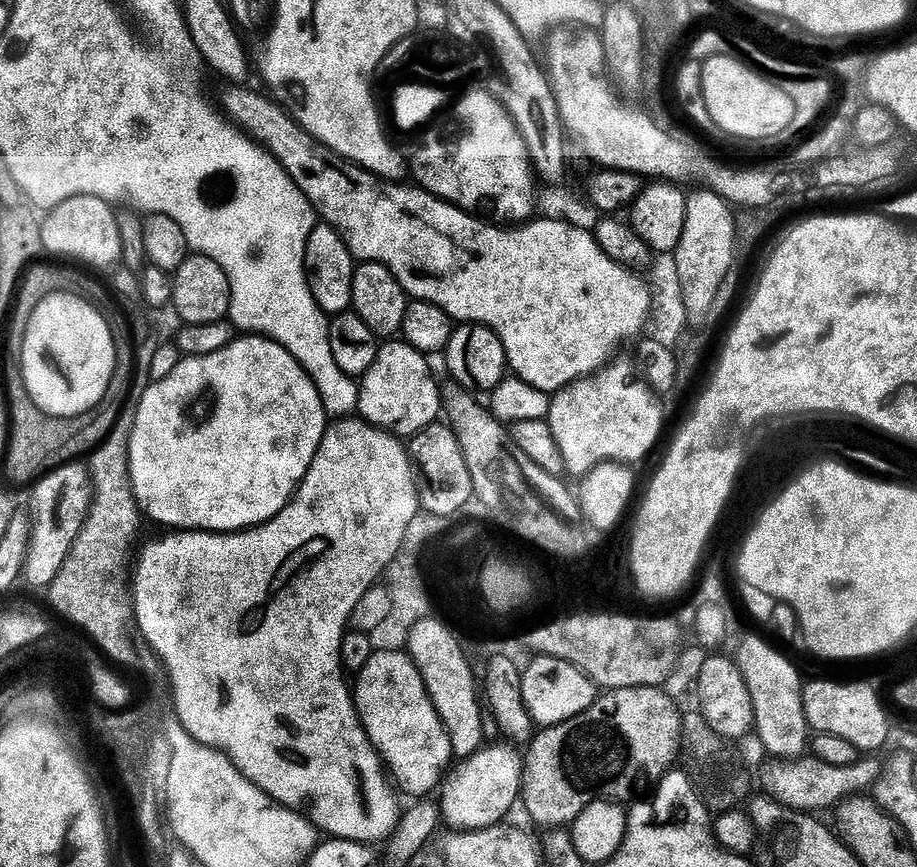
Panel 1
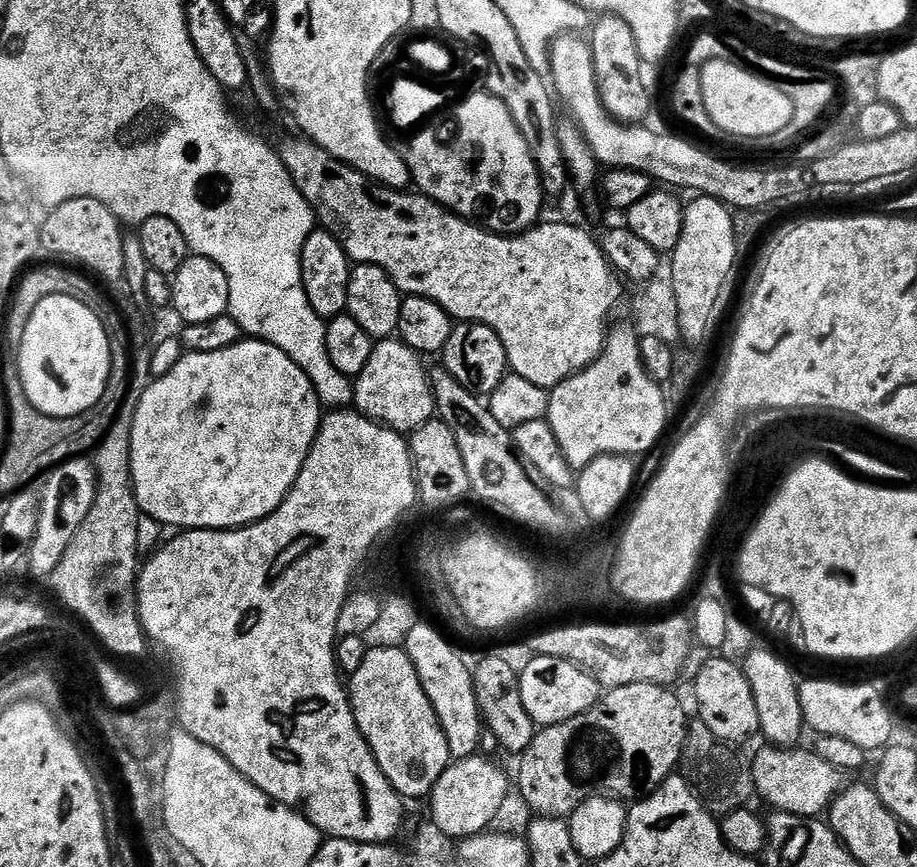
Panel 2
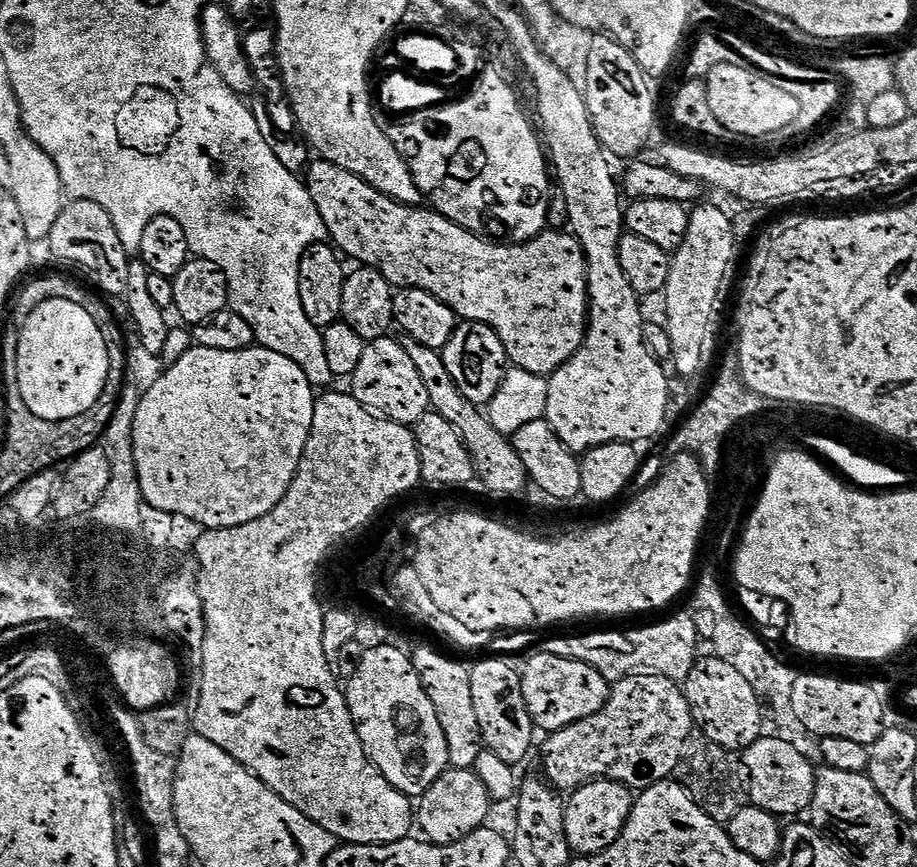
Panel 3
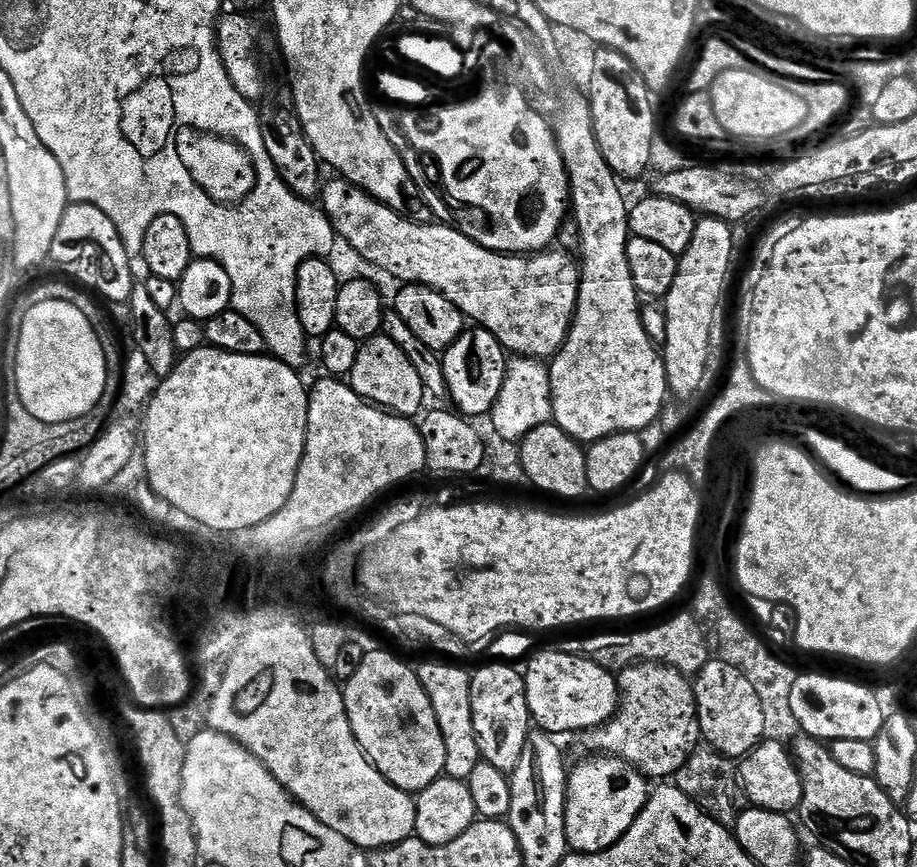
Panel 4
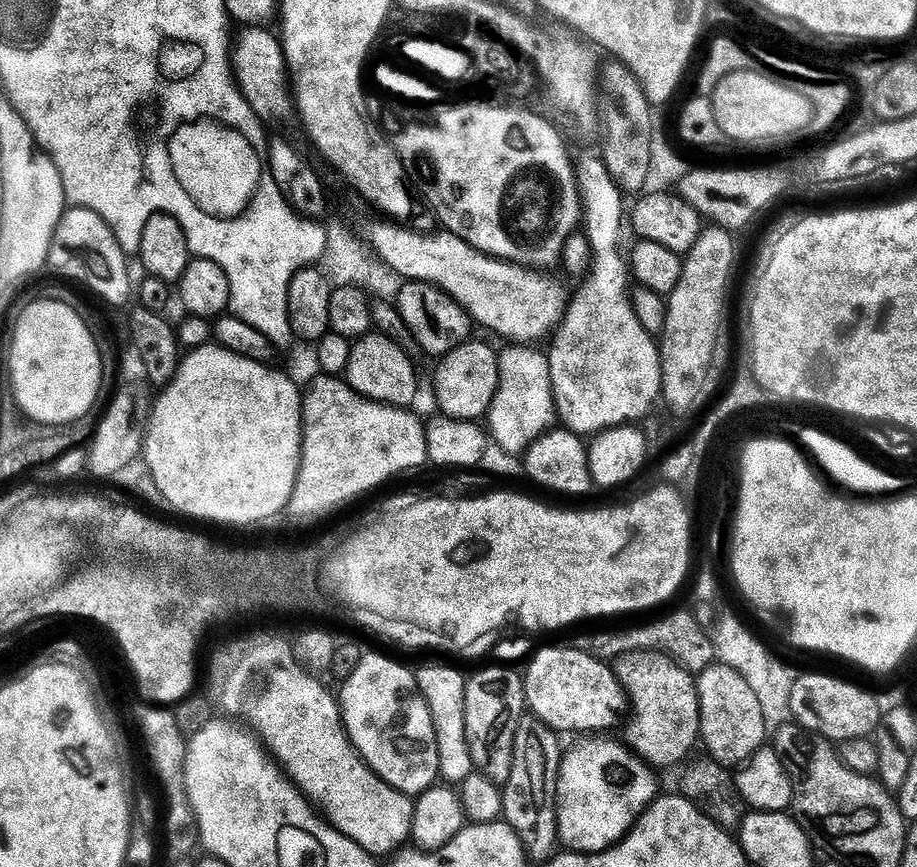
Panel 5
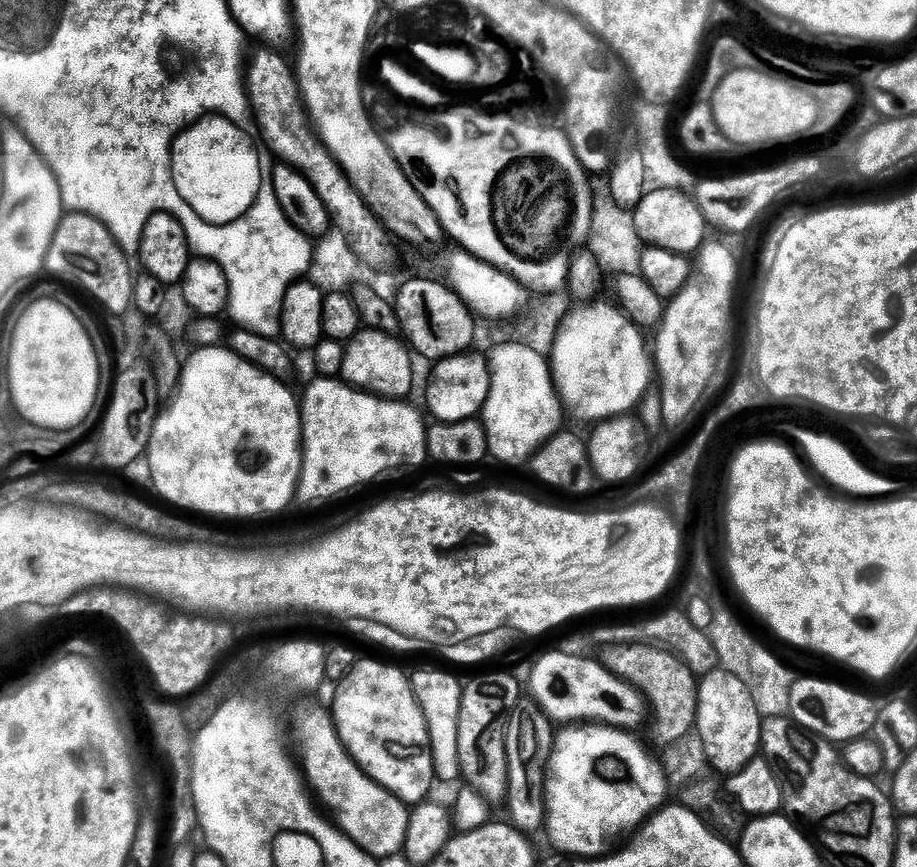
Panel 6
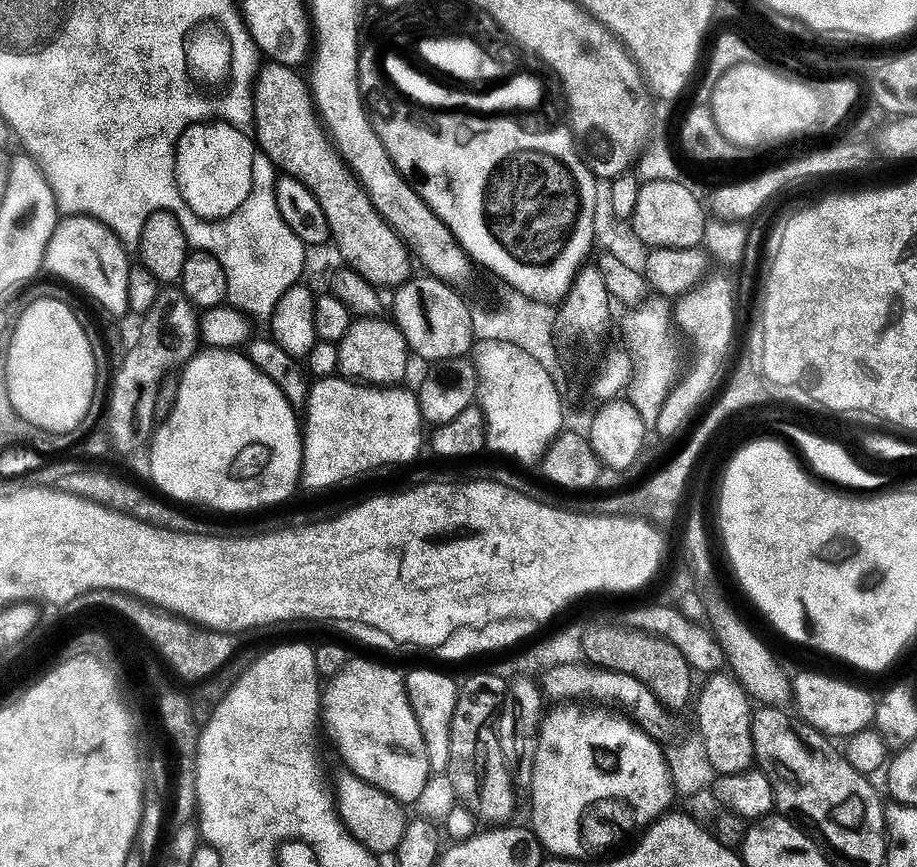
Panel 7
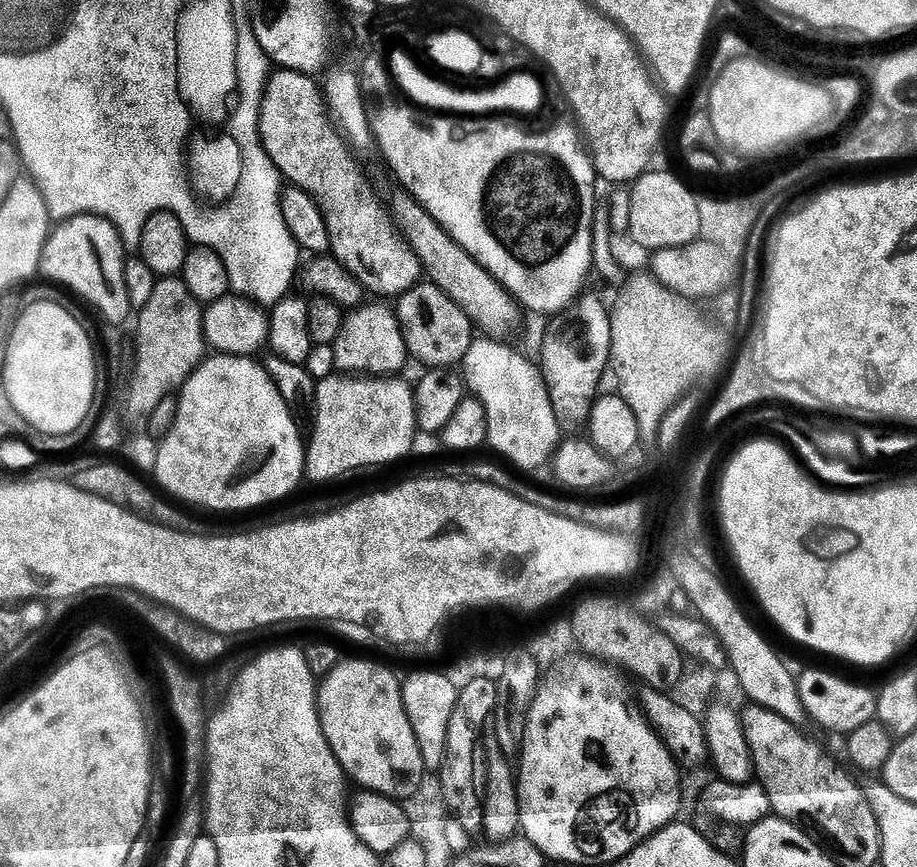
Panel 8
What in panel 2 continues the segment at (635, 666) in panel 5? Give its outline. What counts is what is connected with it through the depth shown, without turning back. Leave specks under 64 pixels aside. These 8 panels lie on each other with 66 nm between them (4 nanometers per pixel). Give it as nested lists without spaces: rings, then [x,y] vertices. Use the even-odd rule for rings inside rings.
[[[634,682],[630,686],[618,686],[617,688],[607,689],[601,695],[598,703],[590,710],[586,710],[582,714],[578,714],[578,718],[567,720],[561,724],[555,724],[549,728],[540,728],[535,738],[530,742],[530,746],[519,757],[520,760],[520,796],[533,808],[533,813],[539,814],[541,817],[571,817],[572,812],[579,806],[583,800],[590,796],[603,794],[613,798],[619,798],[624,802],[632,802],[637,798],[643,798],[656,791],[665,780],[673,775],[672,772],[677,771],[678,765],[681,763],[684,754],[684,745],[690,736],[690,720],[684,717],[684,708],[680,705],[678,697],[672,693],[671,687],[663,684],[651,684],[650,682]]]

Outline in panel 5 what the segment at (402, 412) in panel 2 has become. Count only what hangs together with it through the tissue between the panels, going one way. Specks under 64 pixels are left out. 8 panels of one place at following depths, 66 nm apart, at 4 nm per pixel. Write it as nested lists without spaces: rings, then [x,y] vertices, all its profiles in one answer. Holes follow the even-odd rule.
[[[369,334],[355,341],[350,354],[350,366],[346,373],[346,382],[359,394],[377,404],[390,404],[394,408],[411,409],[420,384],[416,381],[416,368],[407,356],[405,349],[383,334]]]

